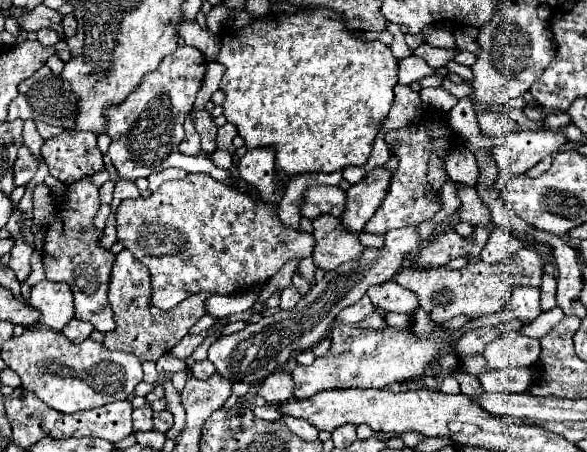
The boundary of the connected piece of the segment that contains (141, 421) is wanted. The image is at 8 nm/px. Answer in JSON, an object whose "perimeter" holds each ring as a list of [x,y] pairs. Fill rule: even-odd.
{"perimeter":[[[143,404],[141,408],[133,408],[133,428],[135,430],[153,430],[153,410],[149,404]]]}

